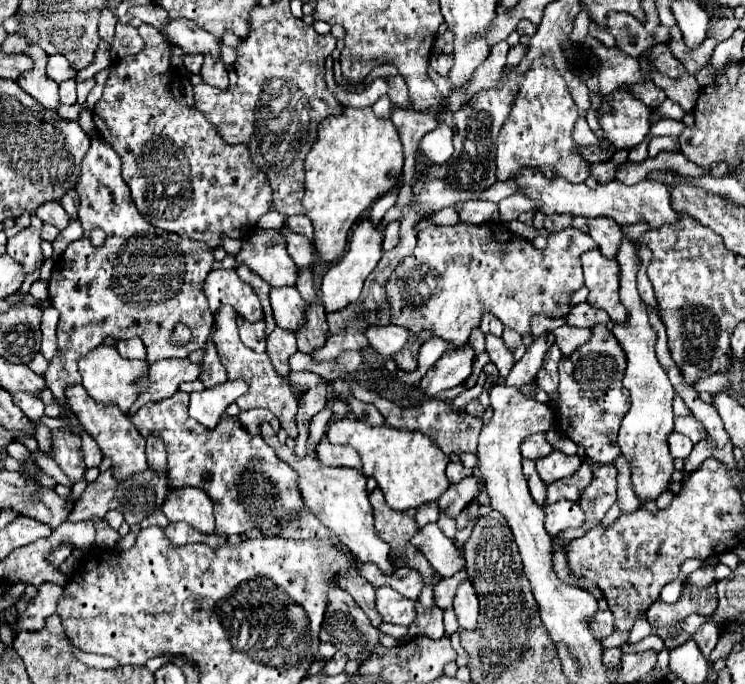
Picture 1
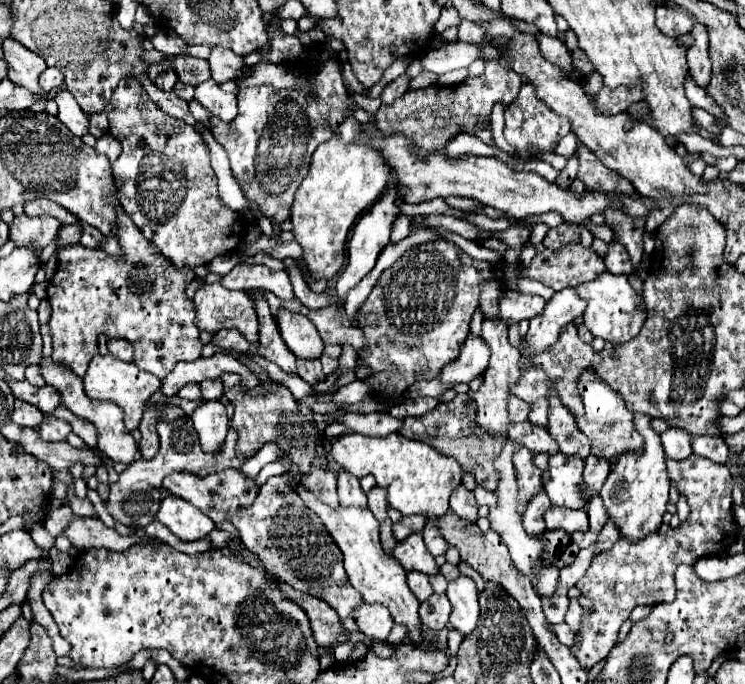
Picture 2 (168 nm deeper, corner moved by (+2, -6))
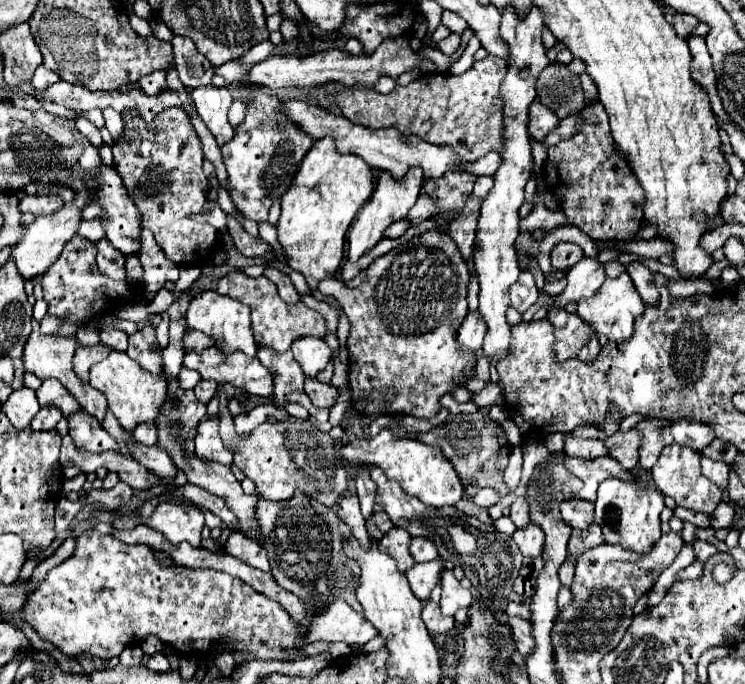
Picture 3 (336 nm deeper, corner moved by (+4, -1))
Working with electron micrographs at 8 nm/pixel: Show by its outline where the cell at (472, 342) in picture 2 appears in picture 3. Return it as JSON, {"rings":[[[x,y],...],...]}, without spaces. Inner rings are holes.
{"rings":[[[469,313],[463,321],[463,325],[457,329],[457,343],[471,353],[477,353],[477,349],[483,345],[483,337],[485,337],[487,329],[485,323],[481,321],[481,317],[477,317],[477,313]]]}

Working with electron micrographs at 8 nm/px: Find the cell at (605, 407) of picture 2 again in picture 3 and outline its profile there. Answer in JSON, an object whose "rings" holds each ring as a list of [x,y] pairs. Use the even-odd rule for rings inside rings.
{"rings":[[[653,419],[653,423],[637,423],[635,429],[641,433],[639,465],[649,471],[655,465],[661,449],[673,443],[673,437],[669,433],[669,421]]]}

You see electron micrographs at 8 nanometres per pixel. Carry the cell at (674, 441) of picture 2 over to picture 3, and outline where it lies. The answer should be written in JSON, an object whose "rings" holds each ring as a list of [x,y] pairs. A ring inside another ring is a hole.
{"rings":[[[685,419],[671,423],[671,435],[675,443],[683,447],[691,447],[695,451],[703,451],[715,439],[713,429],[701,425],[699,421],[685,421]]]}

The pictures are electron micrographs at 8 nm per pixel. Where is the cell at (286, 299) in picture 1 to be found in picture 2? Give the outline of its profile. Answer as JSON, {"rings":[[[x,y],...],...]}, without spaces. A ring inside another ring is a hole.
{"rings":[[[287,310],[279,312],[279,332],[297,358],[317,360],[323,354],[325,342],[319,338],[313,322],[301,314],[291,314]]]}

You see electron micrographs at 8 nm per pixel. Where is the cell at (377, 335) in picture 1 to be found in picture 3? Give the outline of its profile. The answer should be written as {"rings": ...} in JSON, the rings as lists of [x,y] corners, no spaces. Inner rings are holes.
{"rings":[[[231,271],[231,273],[227,273],[225,277],[219,279],[217,291],[247,303],[251,307],[251,319],[253,319],[253,327],[251,329],[253,329],[255,341],[263,343],[263,345],[279,351],[279,353],[287,351],[295,337],[313,335],[313,337],[321,337],[323,339],[327,335],[327,321],[325,321],[325,317],[319,311],[309,309],[301,301],[297,305],[287,305],[277,295],[277,287],[269,279],[265,279],[265,277],[251,279],[243,271]]]}

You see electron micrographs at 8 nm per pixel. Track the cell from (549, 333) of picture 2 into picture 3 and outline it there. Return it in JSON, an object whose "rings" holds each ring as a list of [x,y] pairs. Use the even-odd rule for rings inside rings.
{"rings":[[[581,259],[568,270],[566,278],[566,287],[555,297],[555,303],[550,309],[564,308],[569,301],[591,297],[605,281],[605,269],[597,259]]]}

